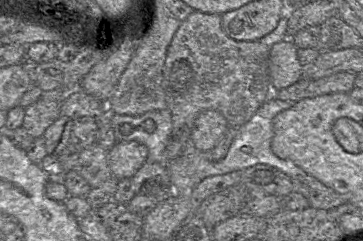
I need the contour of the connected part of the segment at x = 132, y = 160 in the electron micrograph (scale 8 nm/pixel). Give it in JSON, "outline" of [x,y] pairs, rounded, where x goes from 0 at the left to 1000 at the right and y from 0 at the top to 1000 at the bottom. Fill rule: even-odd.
{"outline":[[[325,585],[298,631],[309,730],[325,747],[361,743],[405,664],[405,610],[377,585]]]}

